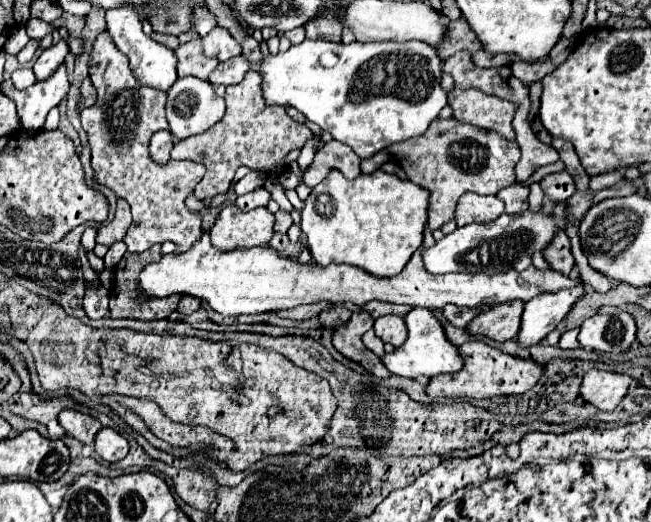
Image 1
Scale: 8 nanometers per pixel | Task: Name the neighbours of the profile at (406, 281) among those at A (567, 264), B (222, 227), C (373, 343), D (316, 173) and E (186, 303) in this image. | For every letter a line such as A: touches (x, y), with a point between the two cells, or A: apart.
A: touches (558, 270)
B: touches (235, 249)
C: apart
D: apart
E: touches (193, 297)

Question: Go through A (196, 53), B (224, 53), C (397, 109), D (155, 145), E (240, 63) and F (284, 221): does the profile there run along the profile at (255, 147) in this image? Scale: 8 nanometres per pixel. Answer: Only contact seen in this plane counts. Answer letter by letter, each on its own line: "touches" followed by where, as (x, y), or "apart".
A: apart
B: apart
C: touches (261, 91)
D: touches (171, 150)
E: touches (240, 82)
F: apart

